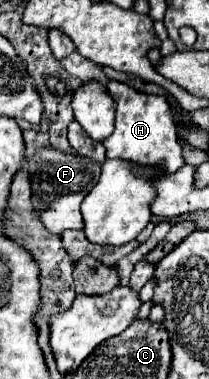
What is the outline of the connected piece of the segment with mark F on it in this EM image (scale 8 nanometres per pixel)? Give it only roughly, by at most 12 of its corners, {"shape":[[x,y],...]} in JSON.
{"shape":[[49,144],[29,158],[31,202],[51,234],[81,230],[99,164]]}

